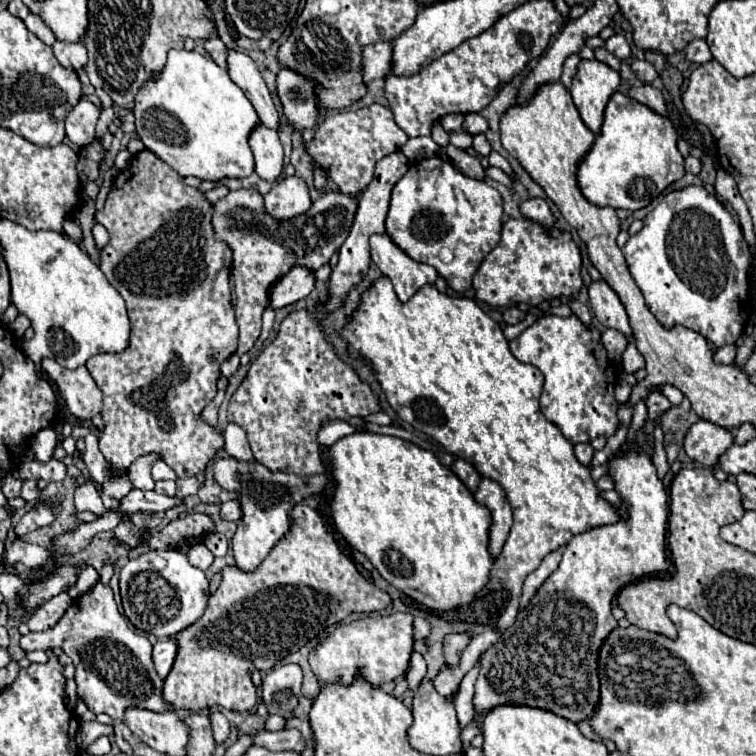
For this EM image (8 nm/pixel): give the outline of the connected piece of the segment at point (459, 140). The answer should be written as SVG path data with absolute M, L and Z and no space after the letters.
M464 131L450 133L450 143L463 150L472 146L472 140L473 137Z

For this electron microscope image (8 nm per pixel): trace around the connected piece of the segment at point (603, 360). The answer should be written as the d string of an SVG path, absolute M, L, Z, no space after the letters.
M571 314L569 318L543 316L535 324L531 324L527 330L523 330L517 338L513 338L509 342L509 346L517 360L533 364L543 372L545 384L543 384L543 392L541 392L541 412L545 414L545 418L549 422L553 422L563 432L563 436L571 444L593 442L597 436L609 438L617 432L617 428L619 428L617 410L621 404L615 400L615 386L617 386L619 378L617 378L615 368L607 360L607 352L601 342L601 332L593 324L585 326L575 314Z

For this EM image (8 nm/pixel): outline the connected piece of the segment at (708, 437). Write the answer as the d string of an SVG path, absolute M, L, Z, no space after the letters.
M707 420L695 422L683 440L683 448L687 456L695 462L701 462L707 468L719 466L719 458L733 444L735 444L735 436L731 434L731 430Z

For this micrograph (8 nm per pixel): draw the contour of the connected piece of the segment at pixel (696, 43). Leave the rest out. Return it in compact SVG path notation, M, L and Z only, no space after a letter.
M691 40L685 48L685 58L689 62L697 62L697 64L703 64L703 62L709 62L713 56L711 56L711 50L707 46L705 40Z

